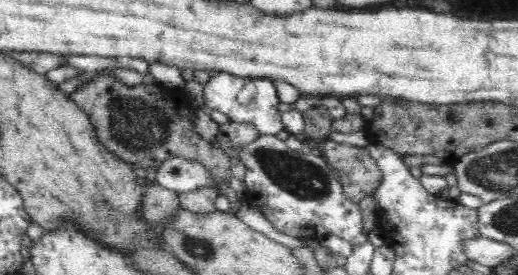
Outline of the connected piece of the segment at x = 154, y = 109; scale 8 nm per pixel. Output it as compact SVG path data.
M115 68L95 71L93 82L81 86L70 96L72 100L89 116L96 130L96 137L105 148L120 156L131 167L149 167L153 170L161 167L167 160L180 157L201 163L211 174L210 184L219 184L221 180L230 184L231 164L228 154L205 141L194 132L193 109L191 100L184 92L166 89L154 84L127 86L114 74Z

